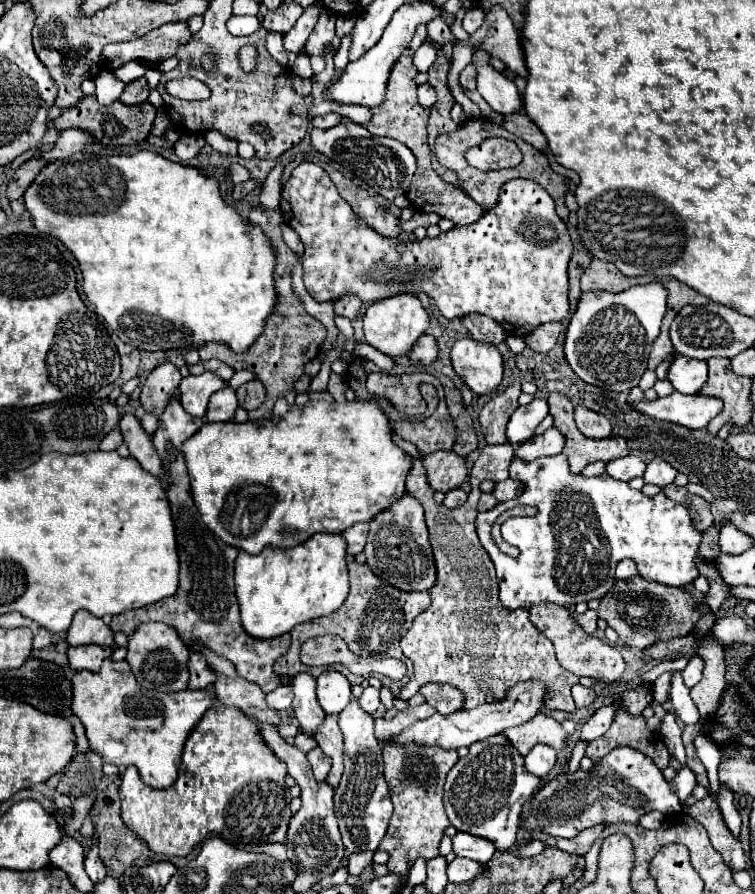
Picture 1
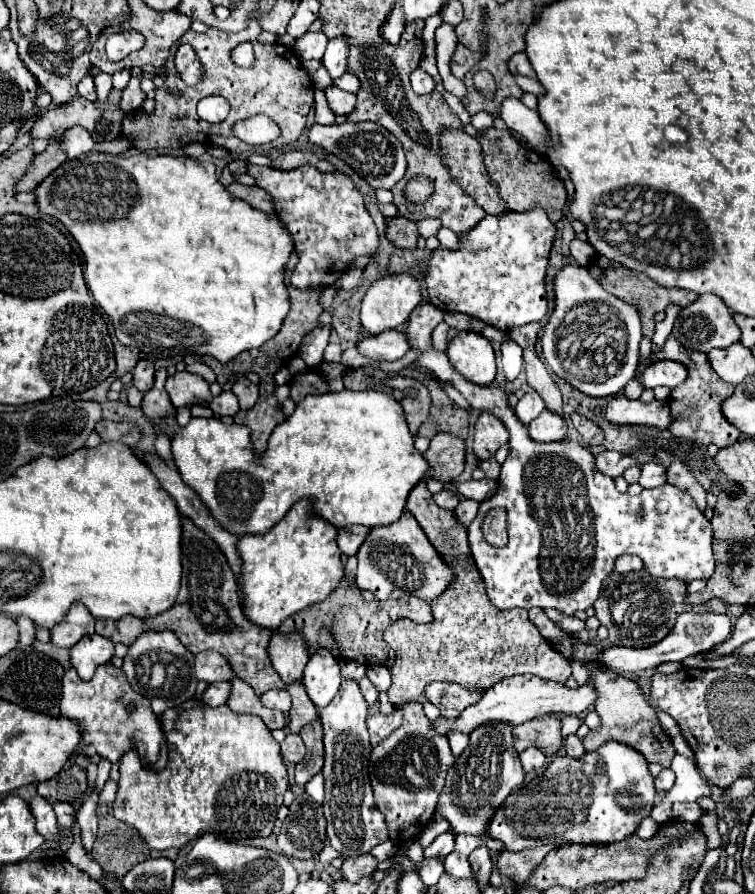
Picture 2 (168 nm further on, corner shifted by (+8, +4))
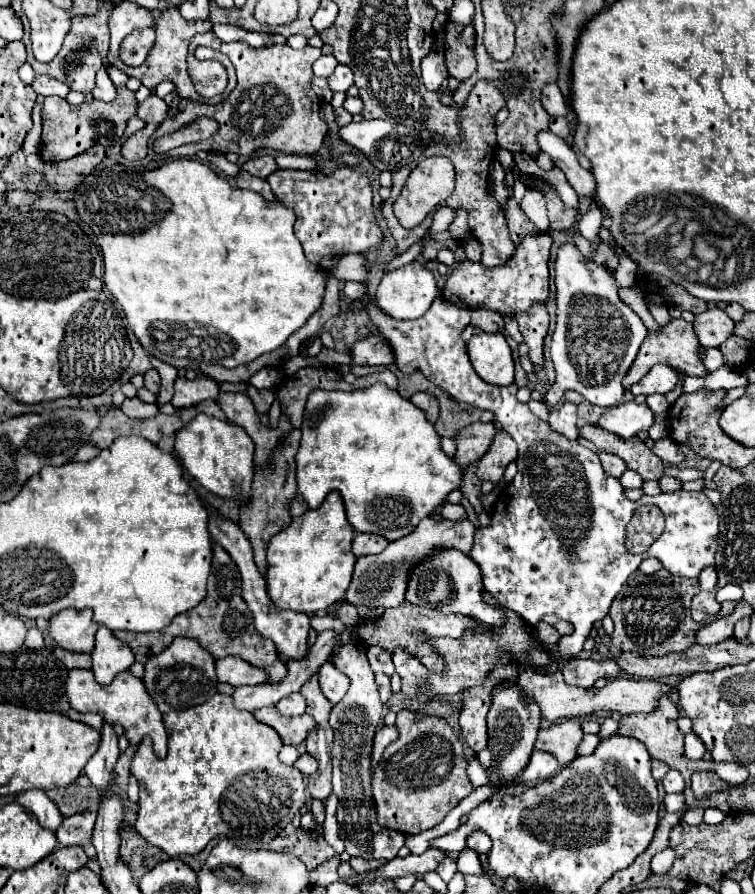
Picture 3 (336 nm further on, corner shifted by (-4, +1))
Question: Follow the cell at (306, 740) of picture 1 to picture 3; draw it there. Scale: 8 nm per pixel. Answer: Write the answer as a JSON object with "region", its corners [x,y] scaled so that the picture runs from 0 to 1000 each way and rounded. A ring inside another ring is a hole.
{"region":[[[400,843],[395,850],[392,850],[392,855],[389,855],[403,868],[413,868],[419,861],[421,861],[421,852],[411,846],[411,843]]]}

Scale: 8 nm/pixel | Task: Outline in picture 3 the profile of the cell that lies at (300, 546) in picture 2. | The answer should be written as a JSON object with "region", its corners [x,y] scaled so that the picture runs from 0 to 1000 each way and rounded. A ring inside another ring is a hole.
{"region":[[[437,550],[419,570],[405,570],[355,609],[355,664],[368,680],[419,687],[450,673],[466,649],[472,622],[466,620],[469,591],[458,584],[448,550]]]}

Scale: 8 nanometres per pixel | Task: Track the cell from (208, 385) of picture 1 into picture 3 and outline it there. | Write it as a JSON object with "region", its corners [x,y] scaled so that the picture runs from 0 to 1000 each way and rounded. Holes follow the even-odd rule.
{"region":[[[233,423],[230,436],[233,438],[230,438],[228,452],[233,456],[257,454],[257,452],[270,450],[270,447],[286,447],[291,441],[291,432],[281,423],[260,423],[260,425]]]}

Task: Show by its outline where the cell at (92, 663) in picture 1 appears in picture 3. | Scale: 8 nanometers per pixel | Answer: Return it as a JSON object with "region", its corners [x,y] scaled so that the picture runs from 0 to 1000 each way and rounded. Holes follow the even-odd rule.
{"region":[[[140,700],[127,707],[127,723],[122,727],[122,752],[132,765],[146,765],[151,756],[167,752],[177,740],[177,729],[170,720],[156,716]]]}

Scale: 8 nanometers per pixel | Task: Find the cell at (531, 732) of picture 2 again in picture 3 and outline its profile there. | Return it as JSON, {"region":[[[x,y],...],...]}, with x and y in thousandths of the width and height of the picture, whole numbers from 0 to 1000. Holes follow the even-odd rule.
{"region":[[[763,803],[736,808],[728,814],[713,819],[710,839],[721,839],[736,846],[742,857],[752,857],[766,843],[766,832],[771,828],[771,814]]]}

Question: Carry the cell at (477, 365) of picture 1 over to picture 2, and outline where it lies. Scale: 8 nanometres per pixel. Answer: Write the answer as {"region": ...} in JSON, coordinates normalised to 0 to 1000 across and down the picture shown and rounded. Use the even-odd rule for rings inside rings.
{"region":[[[607,372],[591,390],[601,413],[628,431],[649,431],[657,422],[654,390],[636,372]]]}

